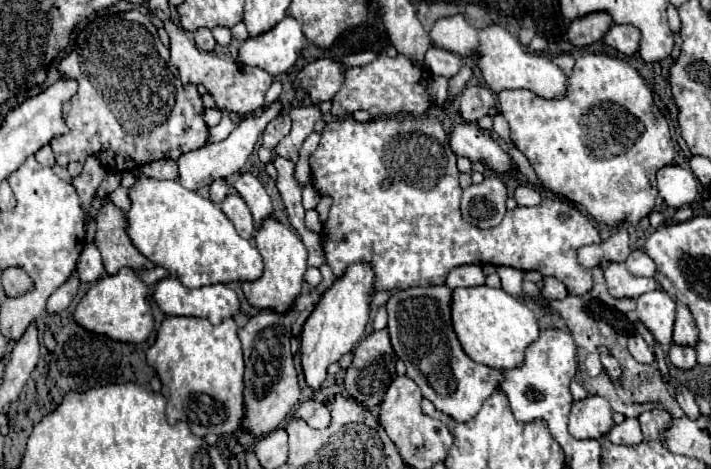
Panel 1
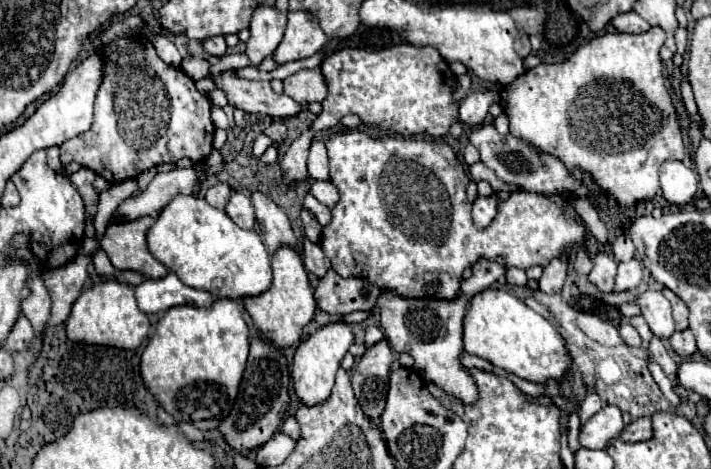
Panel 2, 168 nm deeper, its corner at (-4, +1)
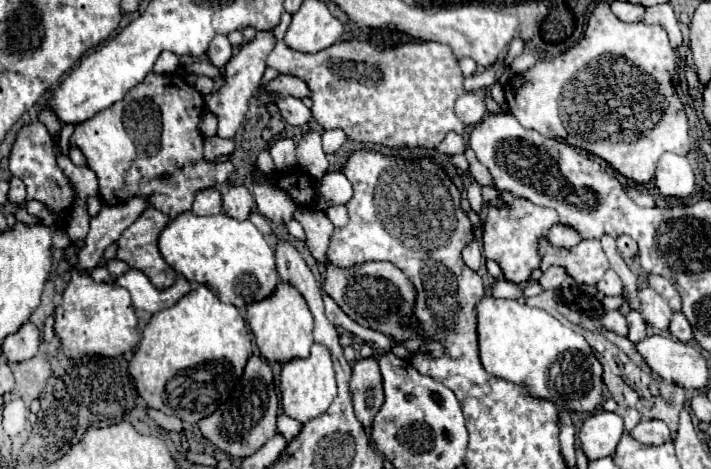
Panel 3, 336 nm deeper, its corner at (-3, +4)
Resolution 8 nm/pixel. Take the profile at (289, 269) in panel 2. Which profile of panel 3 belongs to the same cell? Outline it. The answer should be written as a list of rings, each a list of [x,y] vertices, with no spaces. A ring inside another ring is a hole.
[[[280,282],[270,298],[250,304],[246,308],[246,312],[248,312],[248,324],[250,324],[250,330],[256,338],[260,354],[268,362],[284,364],[294,358],[308,358],[310,356],[310,348],[314,344],[312,314],[308,312],[308,304],[304,304],[304,298],[300,296],[300,292],[296,292],[296,288]]]

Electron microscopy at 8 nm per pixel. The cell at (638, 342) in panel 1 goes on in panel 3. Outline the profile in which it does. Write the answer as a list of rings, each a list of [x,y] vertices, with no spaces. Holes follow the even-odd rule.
[[[616,310],[616,312],[606,312],[602,316],[602,326],[606,326],[606,330],[618,334],[618,336],[628,336],[628,324],[626,318]]]

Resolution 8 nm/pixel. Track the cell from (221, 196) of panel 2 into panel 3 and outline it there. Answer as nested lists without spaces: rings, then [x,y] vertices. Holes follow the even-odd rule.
[[[208,188],[208,190],[200,190],[196,194],[192,214],[210,216],[210,214],[220,214],[220,212],[222,212],[222,196],[218,190]]]

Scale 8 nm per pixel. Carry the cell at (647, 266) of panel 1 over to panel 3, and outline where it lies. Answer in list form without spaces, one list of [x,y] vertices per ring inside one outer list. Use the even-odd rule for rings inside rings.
[[[612,268],[602,276],[602,280],[596,284],[596,288],[604,296],[622,296],[622,280]]]

